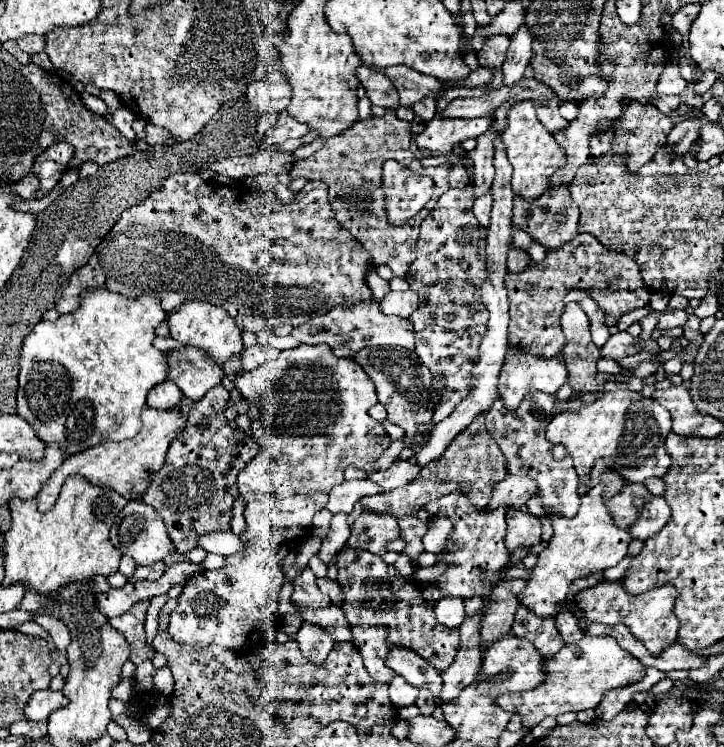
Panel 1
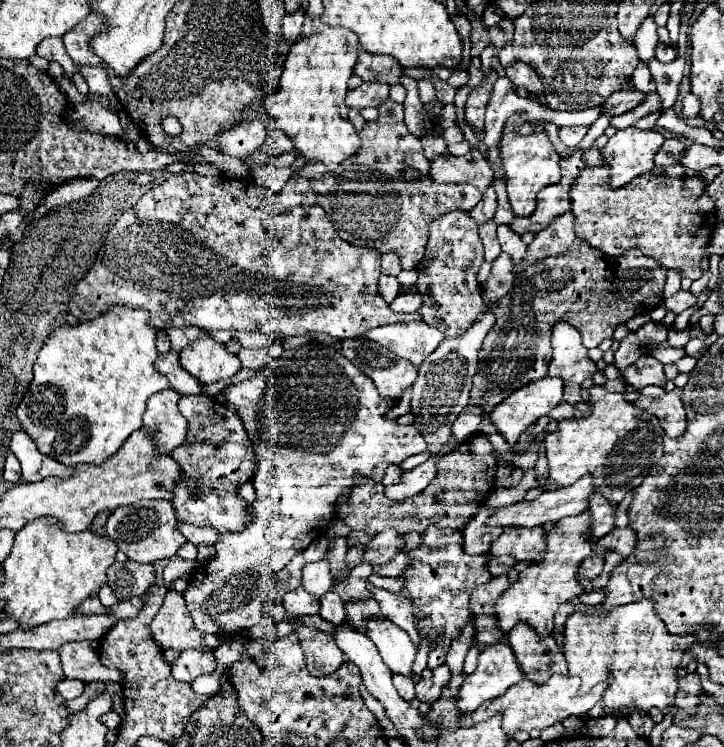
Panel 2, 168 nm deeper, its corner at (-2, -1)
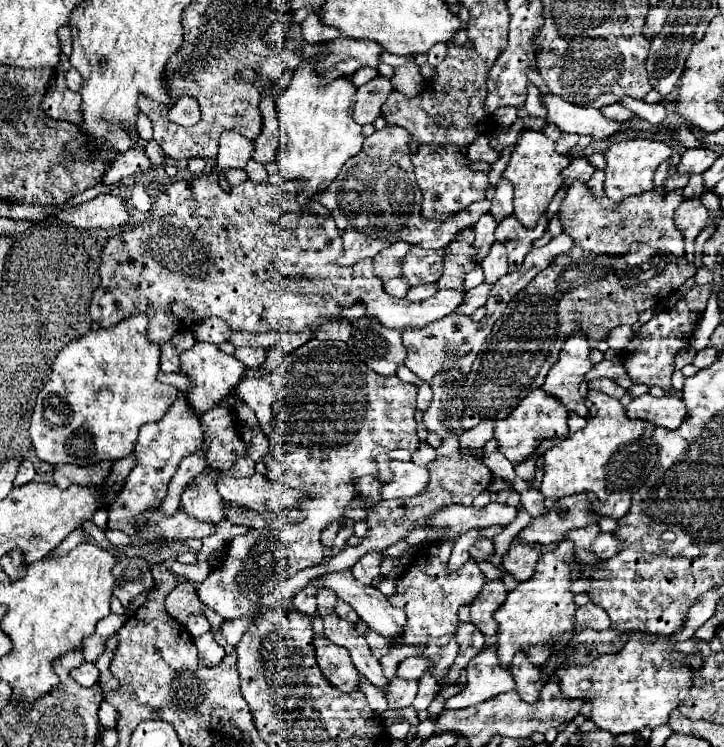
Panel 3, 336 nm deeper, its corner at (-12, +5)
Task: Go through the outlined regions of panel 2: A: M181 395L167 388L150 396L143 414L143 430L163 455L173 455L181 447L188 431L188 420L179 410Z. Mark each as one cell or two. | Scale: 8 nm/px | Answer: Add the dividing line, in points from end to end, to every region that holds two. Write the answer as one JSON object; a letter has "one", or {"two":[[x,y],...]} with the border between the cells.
{"A":"one"}

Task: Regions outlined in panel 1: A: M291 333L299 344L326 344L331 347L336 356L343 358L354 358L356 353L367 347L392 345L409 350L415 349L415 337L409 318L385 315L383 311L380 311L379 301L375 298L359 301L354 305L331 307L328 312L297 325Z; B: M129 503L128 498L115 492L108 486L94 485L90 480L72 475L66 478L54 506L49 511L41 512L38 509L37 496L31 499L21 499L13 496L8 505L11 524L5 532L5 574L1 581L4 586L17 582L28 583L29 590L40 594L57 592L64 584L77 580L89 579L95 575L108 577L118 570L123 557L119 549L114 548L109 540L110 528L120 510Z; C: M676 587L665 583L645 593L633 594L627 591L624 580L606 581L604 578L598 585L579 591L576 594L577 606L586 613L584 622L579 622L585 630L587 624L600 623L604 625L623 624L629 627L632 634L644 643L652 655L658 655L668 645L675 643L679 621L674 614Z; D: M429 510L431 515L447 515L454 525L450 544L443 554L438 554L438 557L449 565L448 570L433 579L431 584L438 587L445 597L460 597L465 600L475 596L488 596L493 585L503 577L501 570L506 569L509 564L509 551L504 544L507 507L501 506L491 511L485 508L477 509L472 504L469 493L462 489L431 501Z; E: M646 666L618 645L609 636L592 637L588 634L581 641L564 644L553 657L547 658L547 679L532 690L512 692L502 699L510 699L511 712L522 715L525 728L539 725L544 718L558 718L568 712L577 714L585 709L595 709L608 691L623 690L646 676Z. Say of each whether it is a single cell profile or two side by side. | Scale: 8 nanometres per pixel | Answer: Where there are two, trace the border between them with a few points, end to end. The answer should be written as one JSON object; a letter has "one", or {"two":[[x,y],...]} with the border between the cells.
{"A":"one","B":"one","C":"one","D":"one","E":"one"}

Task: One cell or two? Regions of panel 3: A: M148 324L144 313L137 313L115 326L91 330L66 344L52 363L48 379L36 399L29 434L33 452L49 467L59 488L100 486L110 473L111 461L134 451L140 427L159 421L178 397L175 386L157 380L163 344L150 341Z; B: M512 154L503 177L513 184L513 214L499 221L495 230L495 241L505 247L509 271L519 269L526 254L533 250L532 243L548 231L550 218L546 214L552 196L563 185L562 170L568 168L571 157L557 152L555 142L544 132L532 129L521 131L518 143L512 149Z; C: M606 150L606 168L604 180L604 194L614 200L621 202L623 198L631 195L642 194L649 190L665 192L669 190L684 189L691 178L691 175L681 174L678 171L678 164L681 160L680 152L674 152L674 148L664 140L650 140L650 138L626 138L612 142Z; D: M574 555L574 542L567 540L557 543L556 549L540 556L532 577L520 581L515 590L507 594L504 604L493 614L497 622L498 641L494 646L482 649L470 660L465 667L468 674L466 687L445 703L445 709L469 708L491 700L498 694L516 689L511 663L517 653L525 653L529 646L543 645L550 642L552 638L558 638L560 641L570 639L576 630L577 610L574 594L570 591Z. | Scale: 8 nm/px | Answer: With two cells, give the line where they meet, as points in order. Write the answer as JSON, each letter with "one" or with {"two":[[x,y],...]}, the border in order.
{"A":{"two":[[110,461],[98,460],[87,465],[72,463],[52,464],[49,467]]},"B":{"two":[[545,211],[539,216],[533,227],[526,227],[513,212]]},"C":{"two":[[672,152],[657,167],[653,176],[653,188]]},"D":{"two":[[496,645],[496,657],[499,662],[510,667]]}}

